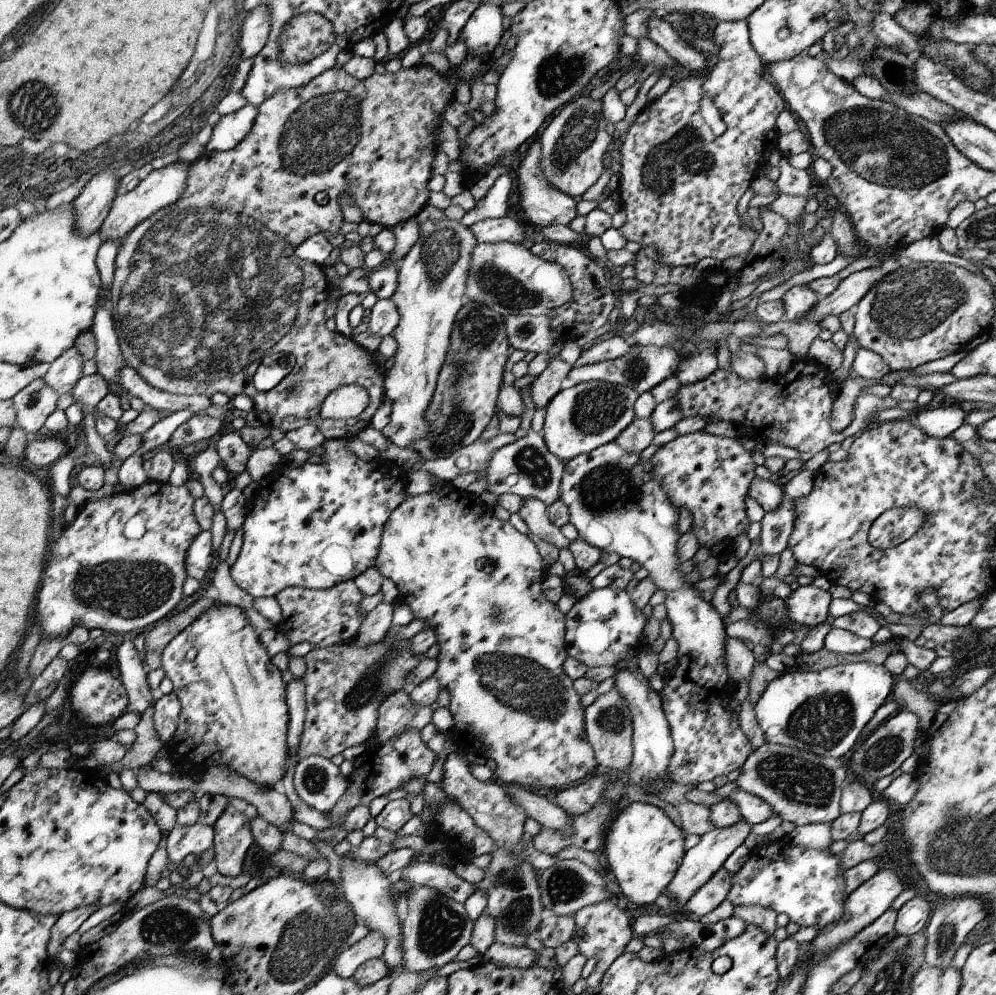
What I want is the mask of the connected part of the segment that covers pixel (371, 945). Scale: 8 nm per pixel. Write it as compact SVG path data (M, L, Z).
M369 930L368 934L361 940L352 944L348 950L344 950L336 964L334 972L344 978L352 978L362 964L370 959L382 958L384 954L386 940L382 938L380 932Z

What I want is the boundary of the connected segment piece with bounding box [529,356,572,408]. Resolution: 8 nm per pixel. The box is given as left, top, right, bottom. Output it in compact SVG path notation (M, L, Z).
M554 356L550 360L546 370L529 385L532 390L532 401L536 408L544 408L558 392L561 392L562 382L570 373L571 368L564 360L560 359L560 356Z

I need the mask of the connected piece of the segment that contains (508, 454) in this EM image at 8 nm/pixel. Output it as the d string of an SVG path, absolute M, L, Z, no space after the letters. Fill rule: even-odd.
M530 429L526 436L505 445L492 455L486 484L488 484L488 491L492 494L513 493L520 498L540 500L548 506L560 499L564 466L561 460L548 451L542 432L538 433Z

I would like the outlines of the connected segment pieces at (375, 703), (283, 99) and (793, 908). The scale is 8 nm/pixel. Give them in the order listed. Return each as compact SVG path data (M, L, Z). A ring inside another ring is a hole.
M388 634L372 646L355 646L346 642L313 649L304 656L306 720L298 748L300 759L313 755L331 759L346 748L364 744L372 737L377 728L380 704L400 688L404 690L406 678L425 658L425 654L414 656L410 652L410 640L412 638L398 640Z
M466 54L462 64L458 68L454 68L453 75L438 72L432 66L419 63L412 68L402 66L395 73L375 73L365 80L351 76L342 67L335 67L324 72L323 75L316 76L316 79L304 87L282 88L276 96L272 96L271 99L258 107L259 112L254 120L254 125L240 144L236 144L233 150L226 152L208 153L205 151L187 170L186 186L180 200L174 202L172 206L166 206L166 208L152 214L144 222L140 222L122 240L116 256L116 271L114 272L109 303L112 306L114 328L116 328L124 364L129 368L134 368L149 386L171 394L185 396L202 394L212 397L215 393L220 392L227 394L230 399L246 394L253 399L254 412L265 427L279 428L286 433L298 430L298 428L314 421L318 423L318 428L325 440L340 440L340 438L348 440L354 437L361 427L368 426L386 398L384 371L378 367L373 353L356 344L351 337L346 337L337 331L330 332L326 328L326 308L330 284L322 272L322 267L318 268L318 266L312 266L309 261L301 260L296 256L296 248L299 248L300 244L304 244L304 240L316 234L340 232L339 229L345 222L343 209L340 208L340 196L344 196L344 192L348 192L354 198L356 206L362 212L363 220L372 222L372 224L380 224L383 228L390 229L396 224L402 224L410 218L417 217L429 200L428 182L432 176L432 163L436 154L436 136L438 136L438 128L442 124L446 108L455 99L455 89L460 82L471 86L473 79L476 76L483 76L490 69L492 62L493 59L487 60L480 58L480 56ZM318 192L326 192L328 195L326 205L316 203L315 196ZM270 354L292 354L295 357L295 366L274 389L269 392L258 391L253 386L253 377L260 362ZM345 385L362 386L368 392L370 402L366 406L366 410L358 418L348 418L348 420L320 419L321 407L326 396Z
M788 840L774 841L768 844L762 843L749 852L748 860L740 872L732 874L732 888L728 892L726 900L734 906L762 906L773 908L777 914L788 914L789 920L796 922L800 927L818 927L821 929L827 924L838 920L846 908L846 882L844 882L844 870L840 866L840 853L830 855L830 852L803 849L802 846L791 844Z

